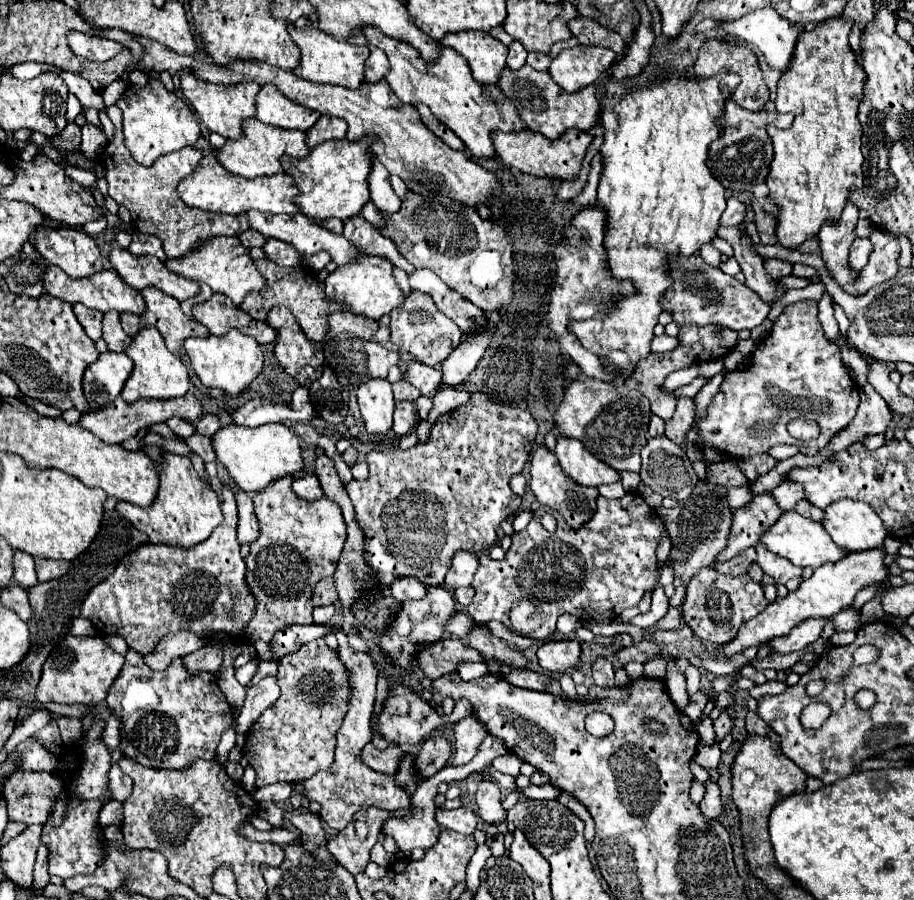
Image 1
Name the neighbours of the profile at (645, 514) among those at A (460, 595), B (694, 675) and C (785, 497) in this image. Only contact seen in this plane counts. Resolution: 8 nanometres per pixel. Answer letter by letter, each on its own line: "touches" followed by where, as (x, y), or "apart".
A: touches (473, 595)
B: apart
C: apart

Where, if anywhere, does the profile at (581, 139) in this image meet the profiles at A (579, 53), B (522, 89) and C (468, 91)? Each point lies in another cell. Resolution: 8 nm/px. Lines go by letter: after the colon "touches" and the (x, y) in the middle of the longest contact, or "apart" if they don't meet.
A: apart
B: touches (558, 136)
C: touches (502, 131)

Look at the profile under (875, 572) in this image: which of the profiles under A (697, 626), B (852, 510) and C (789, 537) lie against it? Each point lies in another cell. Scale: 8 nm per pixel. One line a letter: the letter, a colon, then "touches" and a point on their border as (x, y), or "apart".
A: touches (744, 625)
B: touches (865, 550)
C: touches (831, 561)

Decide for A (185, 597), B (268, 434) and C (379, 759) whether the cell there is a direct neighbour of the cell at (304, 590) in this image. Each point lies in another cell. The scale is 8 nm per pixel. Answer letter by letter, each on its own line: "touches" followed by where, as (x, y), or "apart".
A: touches (253, 594)
B: touches (273, 483)
C: apart

